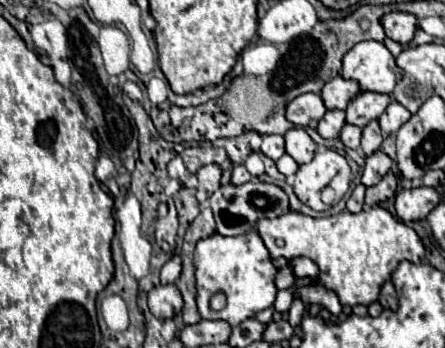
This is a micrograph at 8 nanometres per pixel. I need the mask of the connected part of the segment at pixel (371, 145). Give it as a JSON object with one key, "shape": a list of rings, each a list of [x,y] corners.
{"shape":[[[371,121],[365,129],[363,129],[363,137],[361,137],[361,151],[365,155],[371,155],[375,153],[379,147],[381,147],[381,141],[383,141],[383,133],[379,129],[379,123],[377,121]]]}

